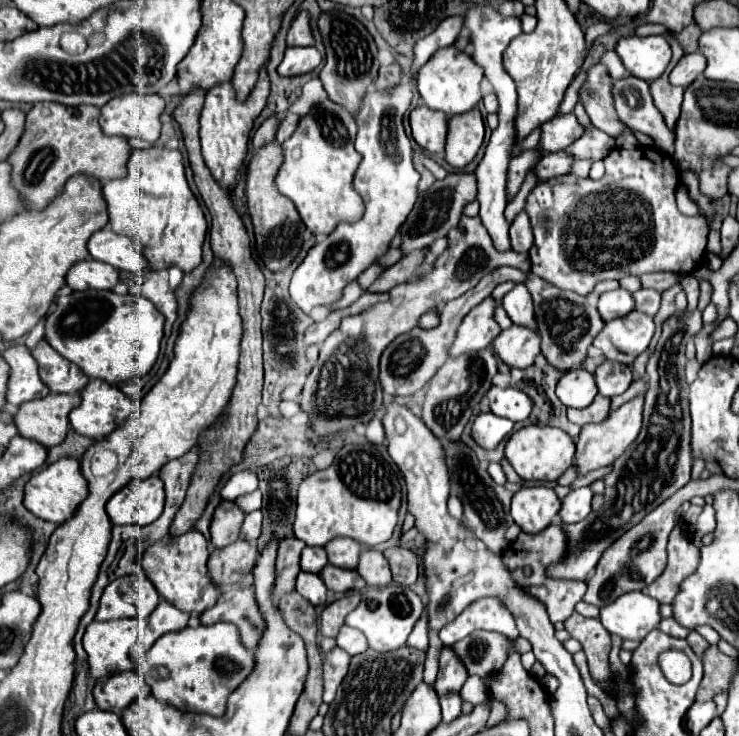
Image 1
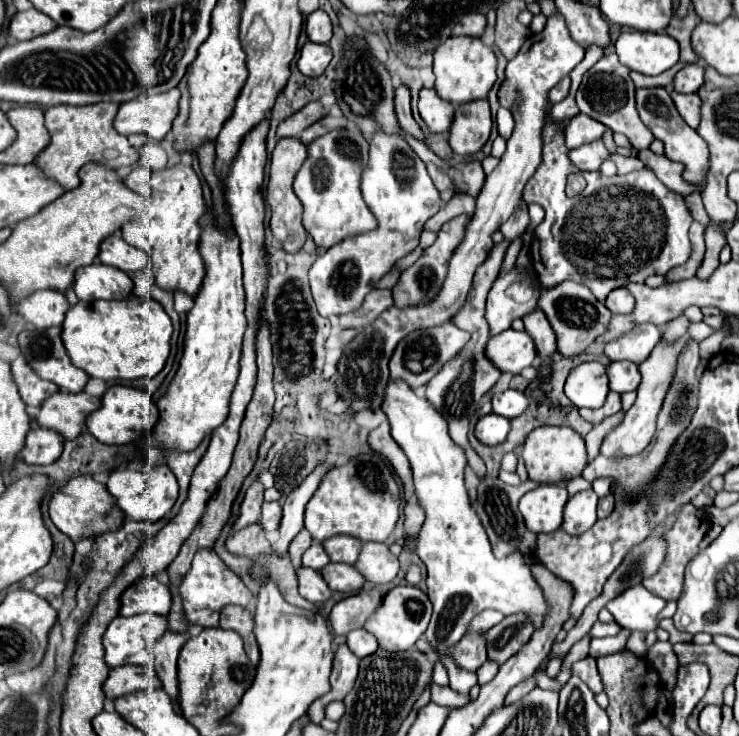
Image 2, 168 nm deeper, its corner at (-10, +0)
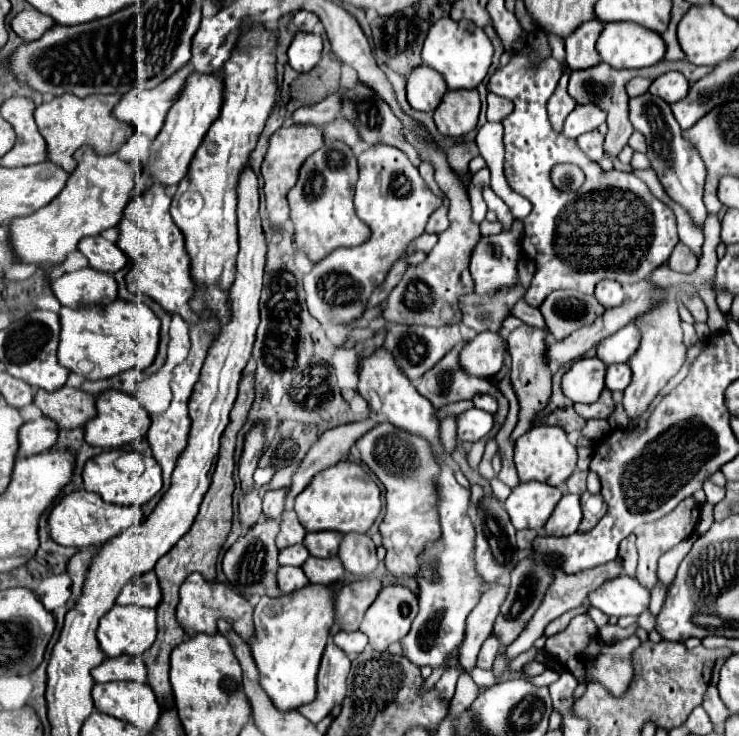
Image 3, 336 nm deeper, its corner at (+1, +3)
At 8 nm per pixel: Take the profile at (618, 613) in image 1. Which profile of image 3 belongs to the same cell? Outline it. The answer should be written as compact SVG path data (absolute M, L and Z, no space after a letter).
M619 575L589 593L589 603L607 615L637 617L649 607L649 589L629 575Z

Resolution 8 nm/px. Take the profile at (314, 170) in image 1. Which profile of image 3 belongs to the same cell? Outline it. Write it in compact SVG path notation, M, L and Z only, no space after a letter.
M335 143L335 149L319 149L303 163L299 181L287 193L287 199L295 225L295 243L305 251L311 263L321 261L337 247L355 247L369 239L371 231L355 215L353 207L355 181L357 159L345 143Z

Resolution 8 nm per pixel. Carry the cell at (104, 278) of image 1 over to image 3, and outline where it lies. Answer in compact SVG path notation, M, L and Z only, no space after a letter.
M91 267L65 273L59 279L53 279L51 291L63 307L99 307L109 305L117 299L117 283L113 275L95 271Z

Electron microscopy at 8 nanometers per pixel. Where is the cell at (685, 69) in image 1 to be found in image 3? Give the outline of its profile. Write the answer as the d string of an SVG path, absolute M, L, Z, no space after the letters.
M671 71L671 73L665 73L661 77L657 77L651 87L649 87L651 93L655 93L657 97L661 97L663 101L667 103L677 103L681 101L687 91L689 91L689 81L677 73L677 71Z

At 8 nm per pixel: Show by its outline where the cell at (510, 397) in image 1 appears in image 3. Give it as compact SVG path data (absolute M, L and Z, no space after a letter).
M475 395L475 397L473 397L473 405L475 405L477 409L483 409L483 411L491 413L491 415L497 413L497 399L491 397L491 395Z

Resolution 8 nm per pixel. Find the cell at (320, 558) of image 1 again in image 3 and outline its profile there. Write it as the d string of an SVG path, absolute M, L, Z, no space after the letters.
M291 545L279 551L279 565L303 565L305 559L309 557L309 551L305 549L305 545Z

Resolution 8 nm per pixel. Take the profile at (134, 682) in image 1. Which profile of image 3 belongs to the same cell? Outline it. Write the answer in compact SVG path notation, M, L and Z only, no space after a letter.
M107 657L99 667L93 669L97 683L109 681L147 681L147 669L141 657Z

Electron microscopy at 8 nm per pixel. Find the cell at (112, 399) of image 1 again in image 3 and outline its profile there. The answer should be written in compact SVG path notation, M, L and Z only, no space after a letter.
M109 389L97 397L97 417L85 425L85 441L93 447L121 447L145 437L149 425L149 413L133 395Z

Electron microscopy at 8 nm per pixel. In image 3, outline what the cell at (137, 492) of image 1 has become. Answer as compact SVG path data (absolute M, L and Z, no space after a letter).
M134 450L122 453L121 451L109 451L109 453L95 455L93 459L85 463L83 485L87 491L101 495L103 501L107 503L145 505L155 493L161 491L163 479L161 479L161 467L153 457L143 457L140 452Z

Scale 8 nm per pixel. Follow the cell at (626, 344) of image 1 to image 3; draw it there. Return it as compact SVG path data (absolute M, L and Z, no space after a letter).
M629 323L629 325L621 327L617 333L613 333L611 337L607 337L605 341L601 341L597 345L597 357L605 365L627 363L629 357L639 347L639 339L641 339L639 329L635 327L635 323Z

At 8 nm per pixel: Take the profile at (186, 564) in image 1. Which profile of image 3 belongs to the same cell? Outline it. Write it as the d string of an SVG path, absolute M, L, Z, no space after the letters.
M199 573L189 575L187 581L181 585L181 601L177 605L177 623L183 627L183 631L189 637L197 633L215 635L219 619L225 619L231 627L235 627L239 637L245 639L247 643L249 643L249 637L253 637L253 607L243 595L239 595L237 591L233 591L231 587L223 583L211 585Z

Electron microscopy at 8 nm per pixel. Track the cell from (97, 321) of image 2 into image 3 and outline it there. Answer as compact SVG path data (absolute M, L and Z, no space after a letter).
M115 301L107 307L61 307L61 341L59 341L59 363L69 371L77 371L89 381L109 379L127 369L145 371L155 355L159 343L159 319L153 311L141 303Z

